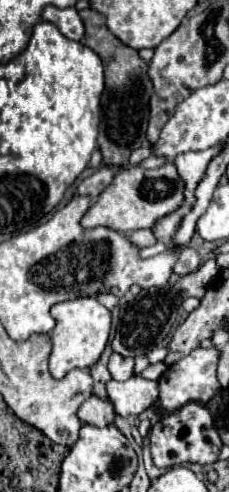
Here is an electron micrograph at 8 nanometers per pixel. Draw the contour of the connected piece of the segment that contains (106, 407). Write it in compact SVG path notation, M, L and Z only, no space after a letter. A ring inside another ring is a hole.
M91 396L89 400L85 400L77 412L81 424L91 424L91 426L109 426L113 424L115 418L115 410L113 404L109 400L99 400L97 396Z

